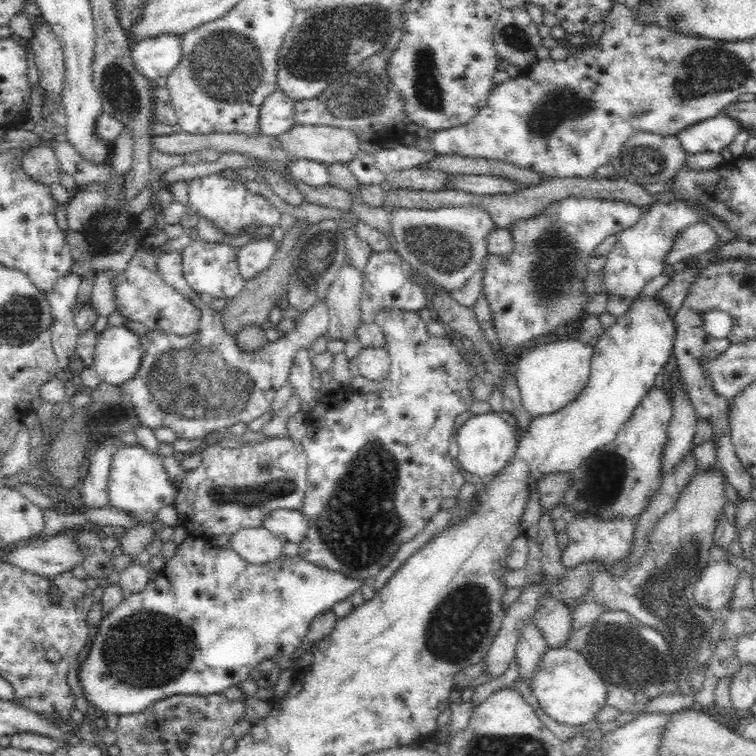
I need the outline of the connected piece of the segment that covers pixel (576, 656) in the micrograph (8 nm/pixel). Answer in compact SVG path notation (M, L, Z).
M567 646L548 649L530 682L530 689L538 699L540 708L552 720L571 727L586 725L595 720L600 710L606 708L608 687L585 656Z

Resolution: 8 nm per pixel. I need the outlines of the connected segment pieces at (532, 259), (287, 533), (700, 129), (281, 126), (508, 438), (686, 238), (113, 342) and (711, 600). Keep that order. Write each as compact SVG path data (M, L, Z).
M572 196L550 204L544 211L540 212L540 215L534 216L533 218L518 220L510 226L510 229L508 230L513 239L512 252L505 256L496 256L487 253L486 256L482 258L482 262L480 262L480 270L482 270L481 293L484 294L486 301L488 301L490 312L492 312L491 322L493 328L498 336L499 343L505 351L509 353L514 350L521 350L526 346L525 344L527 342L530 342L530 340L549 334L550 332L555 331L559 326L573 324L577 320L584 319L589 314L585 310L585 306L589 301L593 300L594 297L586 293L584 281L587 277L587 262L590 260L590 257L594 257L590 256L590 254L596 250L597 246L600 246L603 243L607 236L620 234L620 232L624 232L626 228L634 227L634 224L637 224L638 220L641 220L642 212L643 208L634 206L634 204L629 204L628 202L621 202L620 200L595 200L594 198L575 198Z
M278 509L272 511L264 520L263 527L284 542L300 544L309 533L306 517L298 510Z
M724 112L712 118L697 122L675 134L684 151L688 153L720 153L728 146L742 125Z
M280 89L266 97L258 110L258 132L277 137L295 125L294 102Z
M492 410L472 415L470 419L459 426L457 437L458 466L462 466L466 472L472 472L482 479L498 474L516 452L517 439L514 428L506 423L506 420L502 418L502 413Z
M707 222L688 226L682 232L682 236L676 240L676 244L670 249L669 255L666 255L665 264L670 267L680 262L680 260L687 260L692 256L708 256L710 252L722 244L716 232Z
M108 324L98 335L92 368L102 381L120 386L136 374L141 360L139 336L124 324Z
M728 559L713 561L695 582L695 601L709 612L723 612L742 572L742 568L732 565Z

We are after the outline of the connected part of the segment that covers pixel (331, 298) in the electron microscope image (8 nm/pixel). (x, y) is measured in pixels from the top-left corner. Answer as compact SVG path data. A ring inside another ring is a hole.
M349 262L344 263L327 291L329 325L326 334L330 339L347 341L356 337L356 327L360 324L362 290L363 278L360 272Z

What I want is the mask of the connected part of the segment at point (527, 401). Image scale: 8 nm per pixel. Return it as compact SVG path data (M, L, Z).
M568 338L539 345L535 350L525 352L519 358L514 373L523 407L532 416L542 416L552 414L574 400L589 381L593 346L583 343L579 338Z

